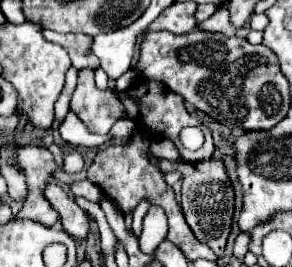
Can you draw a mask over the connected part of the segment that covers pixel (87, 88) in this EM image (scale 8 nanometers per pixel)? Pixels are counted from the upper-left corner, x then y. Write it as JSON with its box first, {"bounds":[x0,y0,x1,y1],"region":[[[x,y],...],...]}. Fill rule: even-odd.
{"bounds":[71,69,129,135],"region":[[[93,69],[79,71],[79,83],[71,99],[71,111],[95,133],[105,135],[117,119],[129,117],[125,91],[101,91],[93,81]]]}

